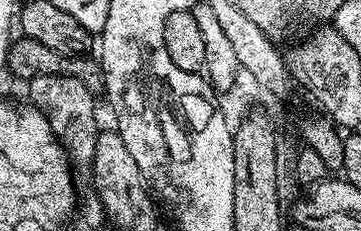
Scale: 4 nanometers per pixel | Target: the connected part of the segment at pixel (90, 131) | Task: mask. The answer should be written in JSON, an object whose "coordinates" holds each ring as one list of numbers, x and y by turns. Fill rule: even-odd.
{"coordinates":[[36,77,27,82,29,89,28,100,41,110,43,116,51,123,51,131,57,136,65,148,66,154,74,162,77,161,85,167,92,166,95,139,99,132,97,117,93,114,93,101,95,94,74,77]]}

